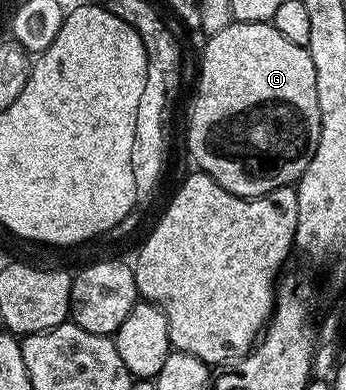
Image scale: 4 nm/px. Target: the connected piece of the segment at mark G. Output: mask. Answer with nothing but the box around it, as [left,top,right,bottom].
[189,22,321,199]

